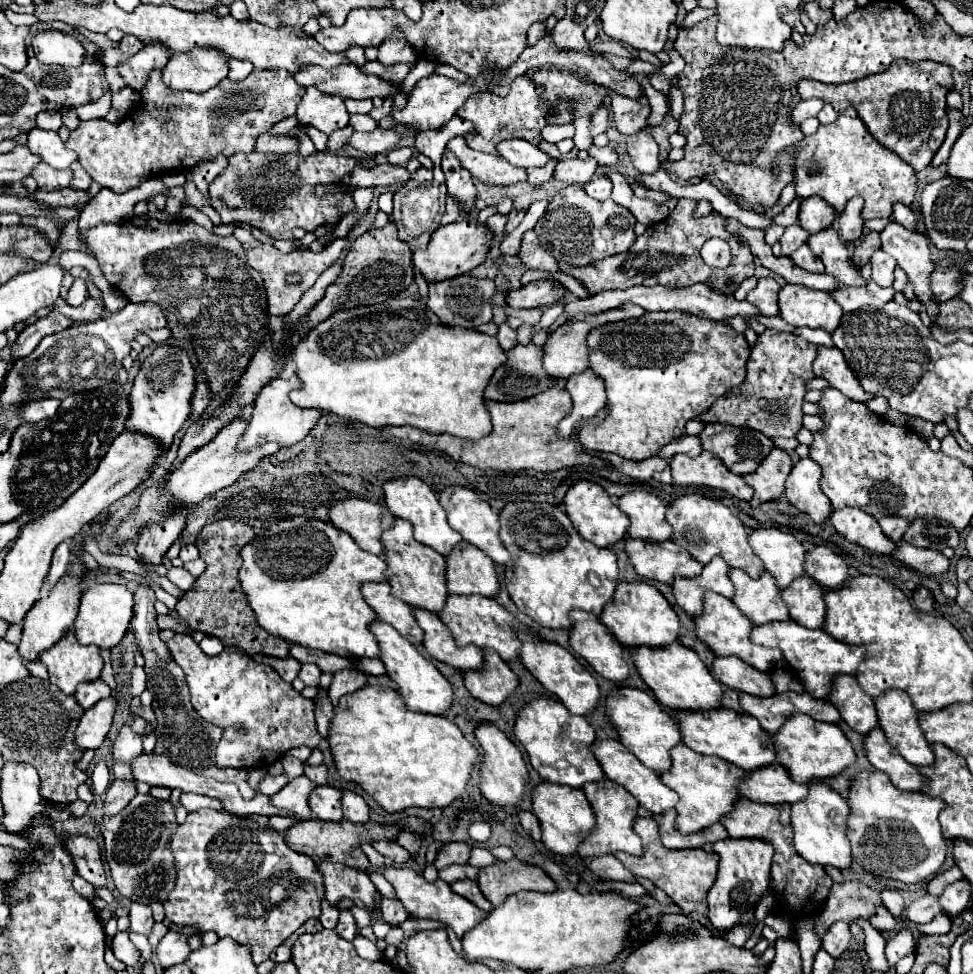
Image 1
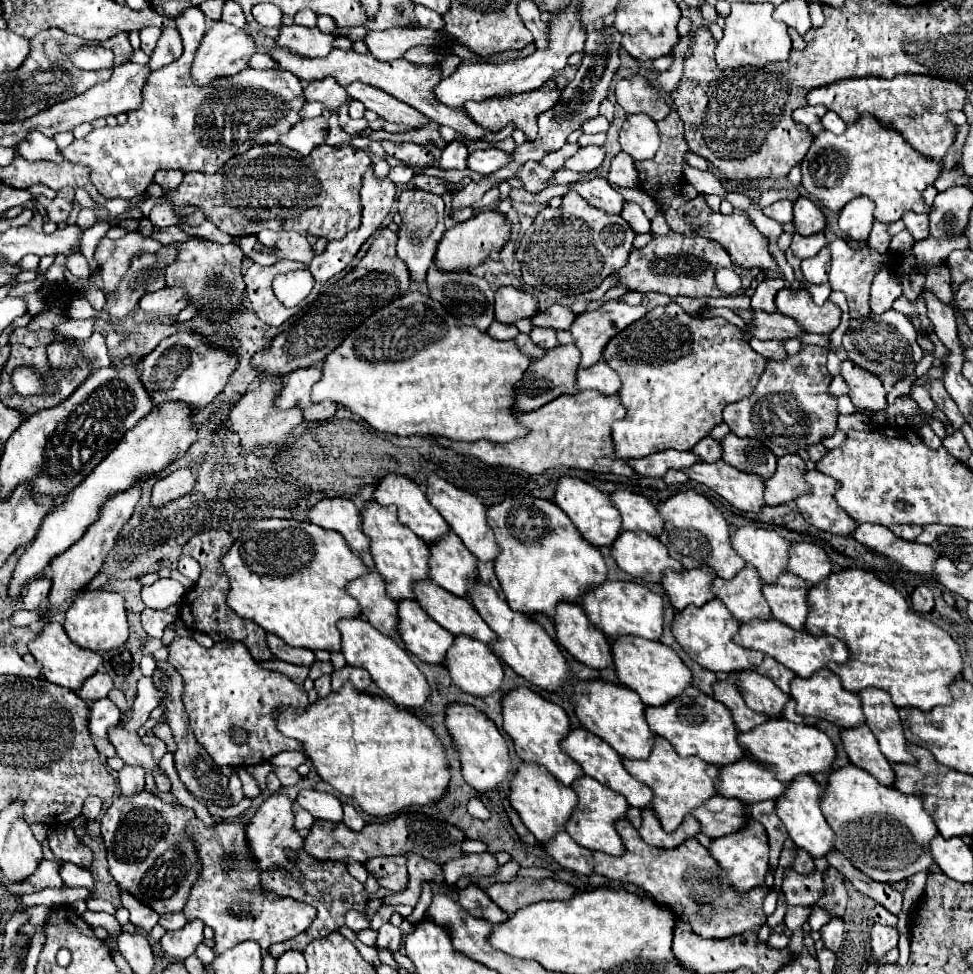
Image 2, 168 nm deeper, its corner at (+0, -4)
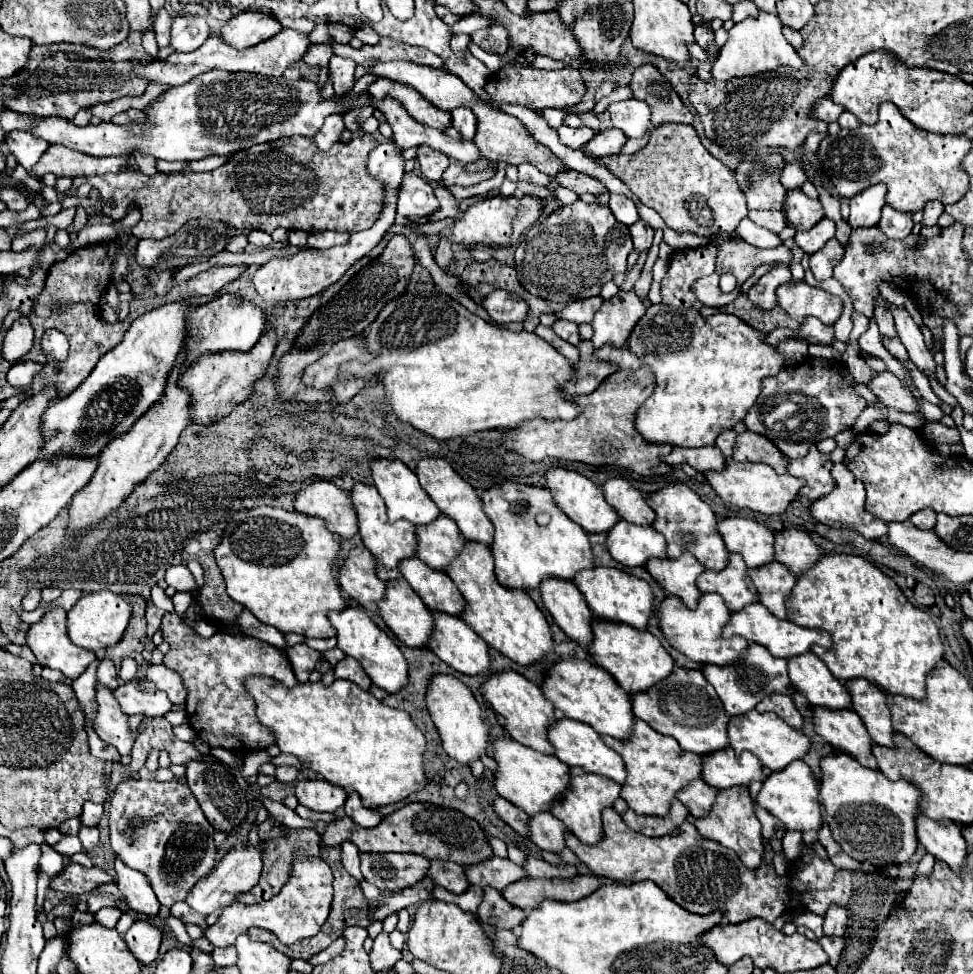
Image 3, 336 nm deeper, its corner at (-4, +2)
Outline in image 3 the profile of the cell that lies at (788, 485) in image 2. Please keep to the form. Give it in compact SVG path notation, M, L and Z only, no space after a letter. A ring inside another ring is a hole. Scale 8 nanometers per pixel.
M813 447L805 457L791 459L787 465L787 473L805 479L799 495L815 501L833 489L833 479L829 473L831 467L833 465L829 461L829 455L823 455L817 451L817 447Z

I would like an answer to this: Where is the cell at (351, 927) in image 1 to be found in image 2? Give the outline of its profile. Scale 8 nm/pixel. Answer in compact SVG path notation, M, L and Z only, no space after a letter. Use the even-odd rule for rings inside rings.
M349 911L349 913L345 915L345 923L347 923L347 927L353 929L355 933L369 927L369 921L365 919L365 915L363 915L361 911Z

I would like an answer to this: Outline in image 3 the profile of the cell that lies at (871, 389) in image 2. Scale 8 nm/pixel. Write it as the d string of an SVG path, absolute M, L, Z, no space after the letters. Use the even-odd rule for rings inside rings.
M881 371L881 373L875 373L871 377L871 381L867 383L867 387L873 391L873 395L887 407L893 407L897 411L915 411L915 399L911 395L911 391L907 391L901 381L891 375L889 371Z

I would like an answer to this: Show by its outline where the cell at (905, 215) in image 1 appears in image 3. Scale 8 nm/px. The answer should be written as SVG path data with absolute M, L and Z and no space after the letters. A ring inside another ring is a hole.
M929 201L925 207L923 207L923 221L921 225L937 225L937 219L939 215L943 213L943 205L939 201Z

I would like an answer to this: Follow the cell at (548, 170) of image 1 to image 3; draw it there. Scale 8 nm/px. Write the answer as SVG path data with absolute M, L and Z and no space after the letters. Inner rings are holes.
M561 125L561 127L557 129L557 133L559 133L561 143L567 145L567 147L571 147L571 149L581 149L581 147L595 135L595 131L589 129L589 127L571 129L571 127L567 127L567 125Z

